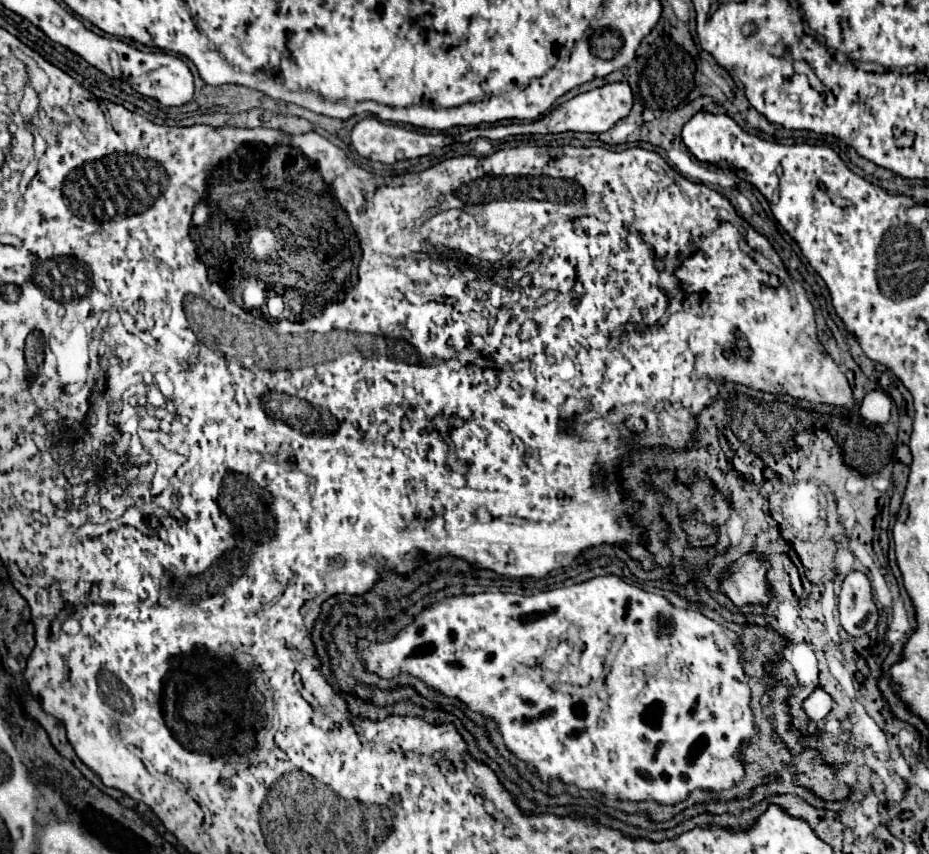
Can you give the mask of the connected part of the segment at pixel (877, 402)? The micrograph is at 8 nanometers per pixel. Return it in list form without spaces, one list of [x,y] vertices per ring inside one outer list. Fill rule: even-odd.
[[[872,390],[872,394],[866,394],[862,408],[858,408],[856,412],[876,424],[884,424],[890,418],[890,408],[890,396],[882,390]]]

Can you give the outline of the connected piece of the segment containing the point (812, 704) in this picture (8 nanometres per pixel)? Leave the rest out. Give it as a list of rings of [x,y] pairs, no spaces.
[[[814,690],[814,694],[804,702],[804,710],[810,720],[818,722],[832,710],[832,698],[824,690]]]

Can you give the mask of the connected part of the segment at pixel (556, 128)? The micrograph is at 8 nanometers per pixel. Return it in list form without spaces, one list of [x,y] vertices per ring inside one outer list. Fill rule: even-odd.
[[[626,82],[618,84],[606,84],[602,88],[594,88],[590,92],[578,94],[572,100],[564,102],[562,106],[554,108],[550,114],[546,114],[540,120],[534,122],[522,122],[522,124],[500,124],[500,126],[488,126],[488,128],[472,128],[464,134],[464,142],[470,142],[474,138],[487,138],[488,140],[504,140],[509,136],[530,134],[558,134],[562,132],[588,132],[588,134],[602,134],[610,130],[620,118],[624,118],[632,108],[632,90]]]

